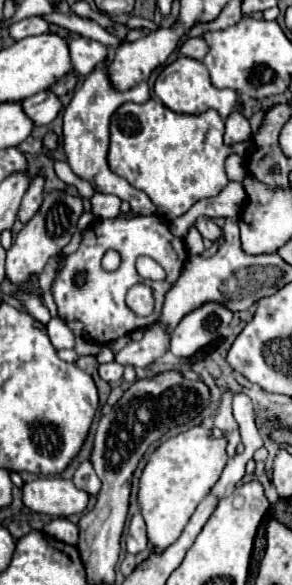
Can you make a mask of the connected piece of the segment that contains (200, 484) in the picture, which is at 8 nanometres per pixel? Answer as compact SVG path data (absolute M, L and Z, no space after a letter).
M203 424L165 440L153 450L141 472L137 492L137 504L147 524L147 540L151 544L151 552L163 552L179 538L197 504L219 480L227 460L227 440L213 438L211 428Z

